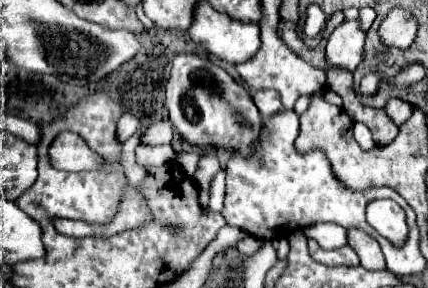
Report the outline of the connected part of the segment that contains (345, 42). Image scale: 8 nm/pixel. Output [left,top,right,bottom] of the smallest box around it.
[326,19,365,73]

